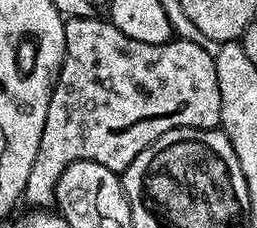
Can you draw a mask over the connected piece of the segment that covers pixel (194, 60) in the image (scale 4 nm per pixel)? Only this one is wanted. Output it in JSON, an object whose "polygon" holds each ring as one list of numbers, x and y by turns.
{"polygon":[[100,16,68,18,65,62,53,86,43,135,39,135,39,151,35,151,35,163,31,163,31,175,27,175,24,200,38,210,48,210,54,204,59,179,71,163,94,161,120,174,159,135,172,129,215,129,220,123,219,79,215,79,213,57,203,47,180,39,162,45,139,43,139,39,127,39,123,31]]}

